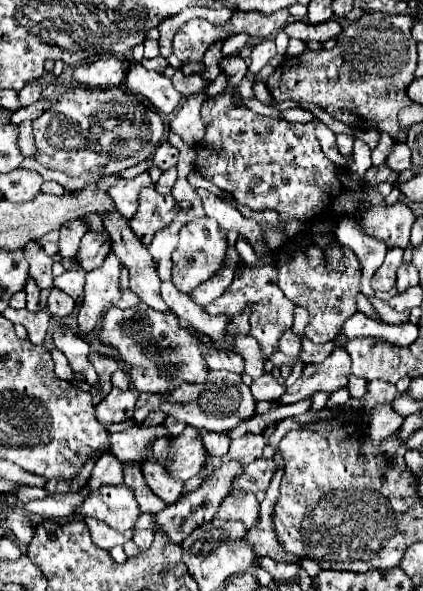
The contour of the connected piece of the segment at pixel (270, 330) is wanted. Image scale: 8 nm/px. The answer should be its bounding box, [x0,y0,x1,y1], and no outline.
[205,262,295,360]

